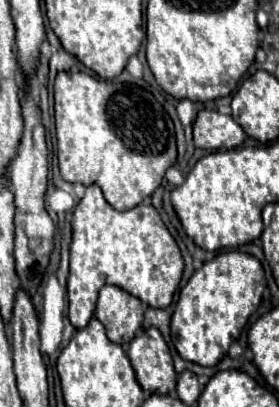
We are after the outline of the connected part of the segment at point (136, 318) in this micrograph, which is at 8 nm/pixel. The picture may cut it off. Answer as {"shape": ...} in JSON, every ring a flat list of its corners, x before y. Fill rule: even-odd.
{"shape":[[104,285,100,289,94,315,106,327,108,339,126,347,142,325,144,305,128,291,116,285]]}

